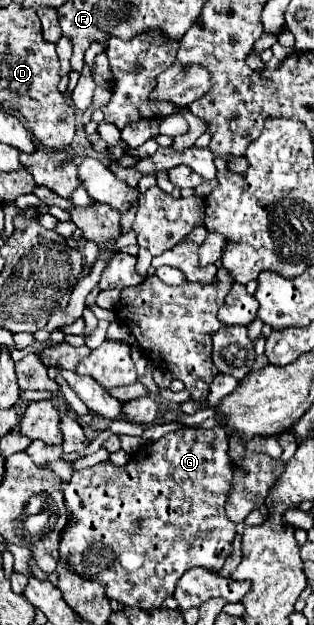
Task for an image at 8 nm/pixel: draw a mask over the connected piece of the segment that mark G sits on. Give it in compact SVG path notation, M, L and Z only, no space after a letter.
M184 427L178 429L174 433L166 433L164 437L160 437L158 441L150 443L150 445L142 445L136 453L132 453L130 461L122 467L112 465L112 461L102 461L94 467L76 471L68 483L68 487L64 487L64 503L66 507L70 507L70 511L74 511L74 519L76 523L70 523L70 531L66 531L66 535L62 535L62 543L60 543L60 555L62 559L70 559L70 565L74 567L74 571L78 571L78 575L90 575L90 579L98 579L98 583L102 583L106 587L106 597L118 601L124 607L138 607L138 609L158 609L162 607L164 599L174 595L176 583L178 579L192 567L204 567L208 571L218 571L224 561L228 559L230 551L232 551L232 541L236 537L236 525L230 523L230 519L226 519L224 515L224 503L226 503L226 495L230 491L230 481L232 481L232 461L228 457L228 437L226 431L222 427L212 427L212 429L194 429L194 427Z

